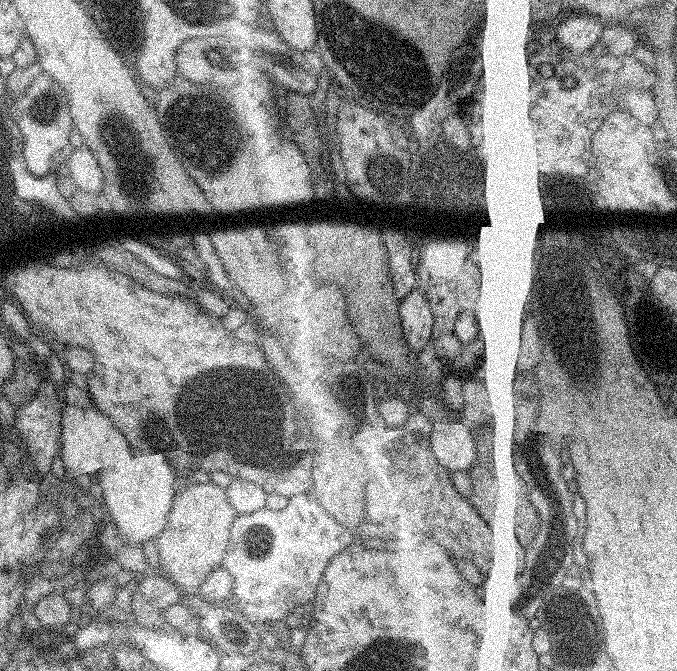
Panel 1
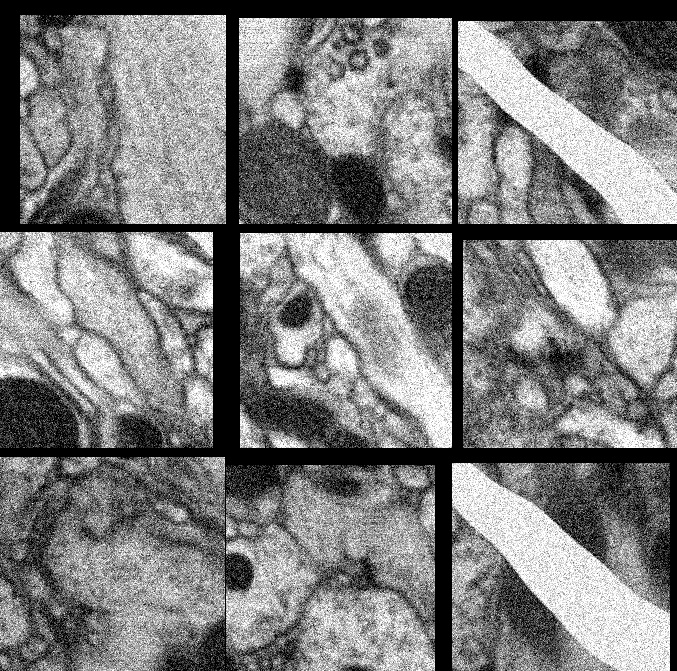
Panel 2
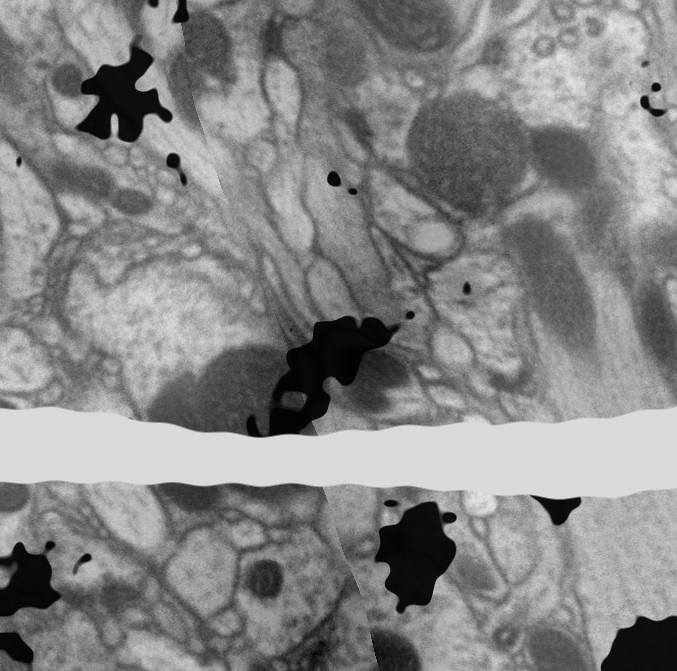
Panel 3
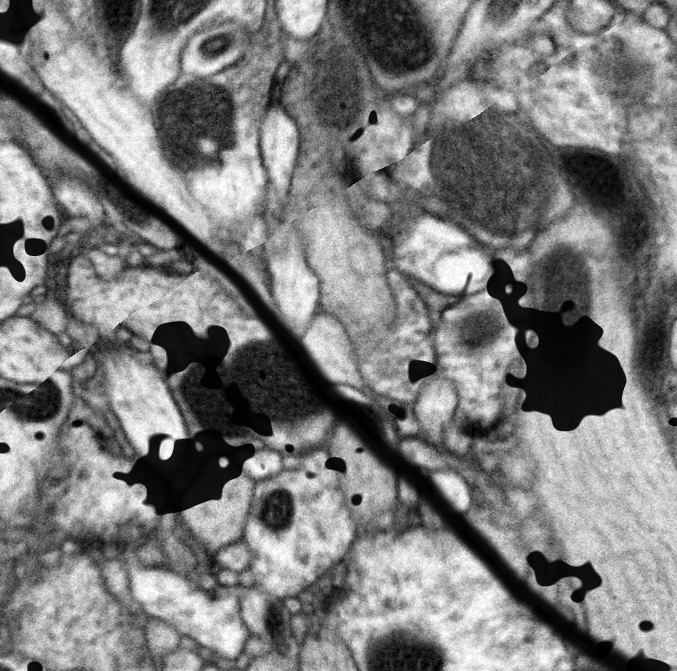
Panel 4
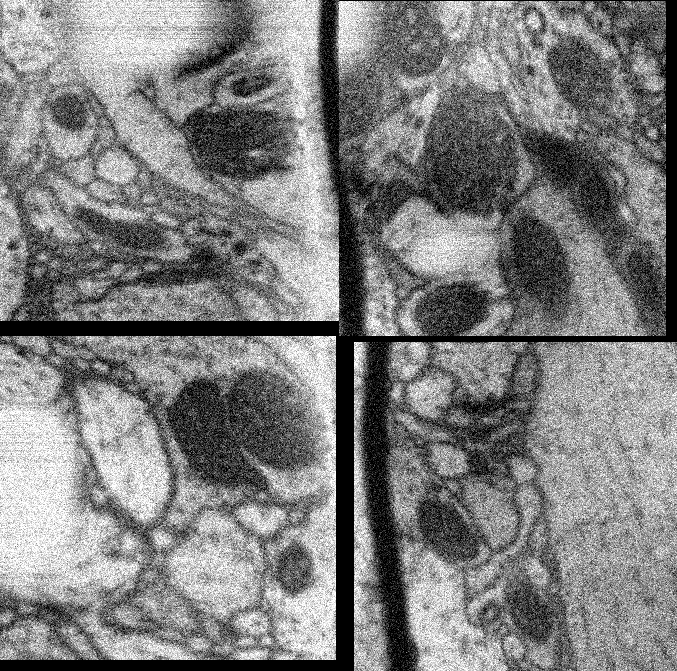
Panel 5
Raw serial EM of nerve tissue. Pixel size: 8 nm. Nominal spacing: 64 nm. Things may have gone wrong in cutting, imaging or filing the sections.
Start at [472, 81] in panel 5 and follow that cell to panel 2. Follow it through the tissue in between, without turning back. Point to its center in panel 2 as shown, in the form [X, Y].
[284, 106]

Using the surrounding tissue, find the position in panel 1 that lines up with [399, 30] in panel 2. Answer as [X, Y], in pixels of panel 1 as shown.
[610, 51]

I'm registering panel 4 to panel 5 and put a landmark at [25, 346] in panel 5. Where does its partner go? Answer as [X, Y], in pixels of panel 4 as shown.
[39, 321]

